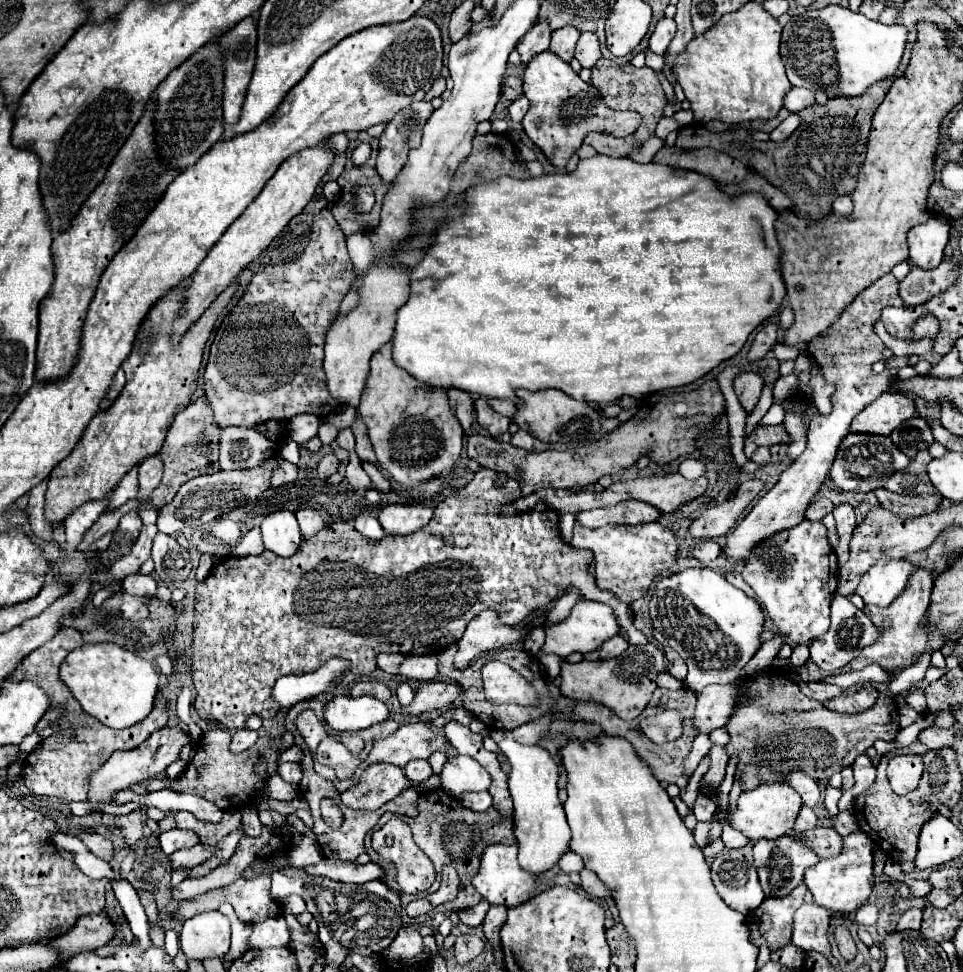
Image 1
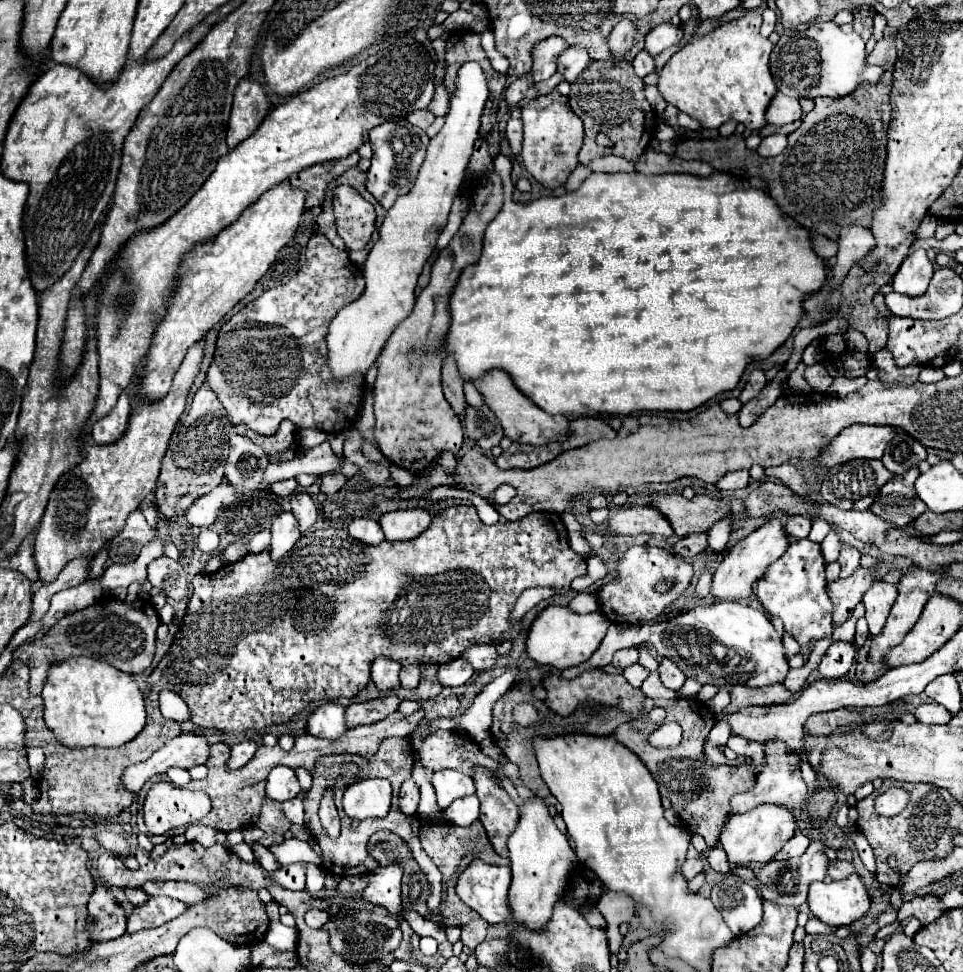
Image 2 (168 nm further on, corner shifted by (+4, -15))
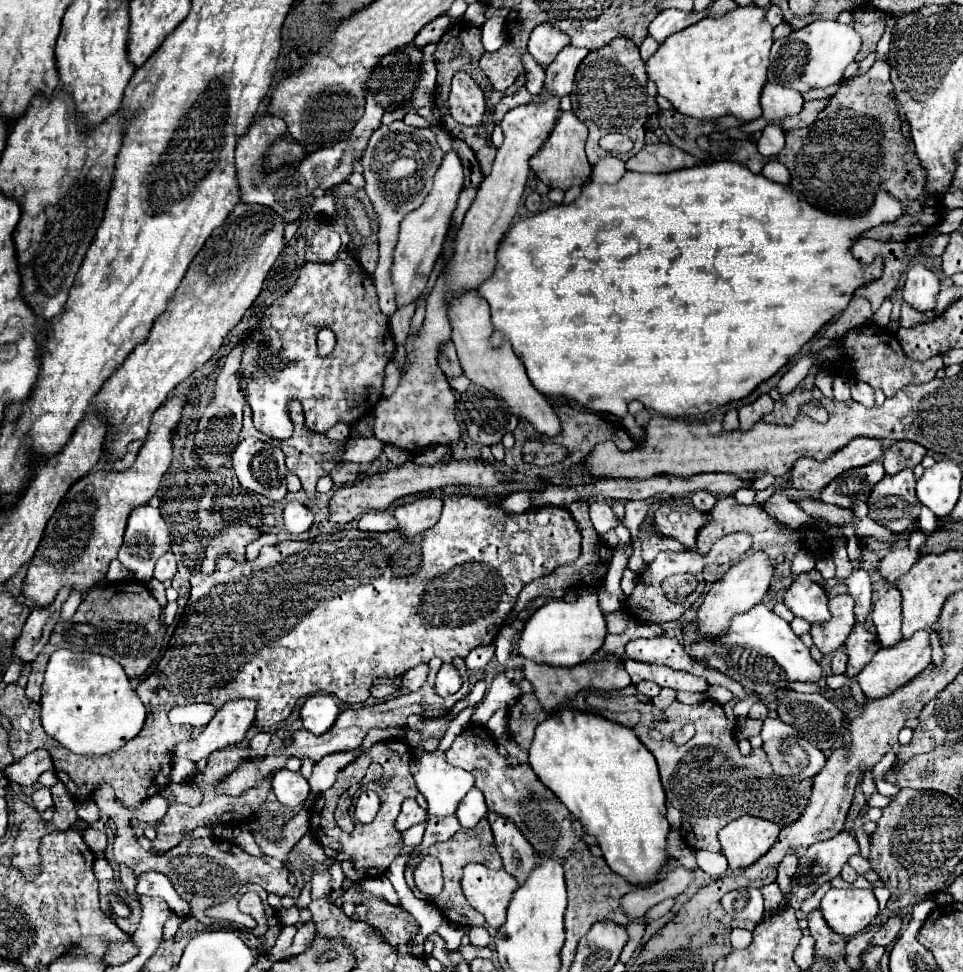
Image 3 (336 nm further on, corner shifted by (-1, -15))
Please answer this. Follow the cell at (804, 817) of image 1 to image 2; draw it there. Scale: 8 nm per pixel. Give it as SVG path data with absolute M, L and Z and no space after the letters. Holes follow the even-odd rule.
M803 833L793 835L793 837L785 843L785 847L783 847L773 859L775 859L775 861L785 861L785 859L791 859L791 857L799 857L799 855L803 855L803 851L809 847L809 843L811 843L811 839L809 839L807 835L803 835Z

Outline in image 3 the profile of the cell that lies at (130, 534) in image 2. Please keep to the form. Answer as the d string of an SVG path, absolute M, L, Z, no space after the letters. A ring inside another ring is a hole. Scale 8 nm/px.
M142 505L142 507L134 509L128 517L128 527L126 527L124 543L118 551L118 561L134 575L136 581L148 583L152 579L156 559L160 555L164 555L166 551L170 551L170 533L168 533L166 521L162 519L160 511L150 507L150 505Z

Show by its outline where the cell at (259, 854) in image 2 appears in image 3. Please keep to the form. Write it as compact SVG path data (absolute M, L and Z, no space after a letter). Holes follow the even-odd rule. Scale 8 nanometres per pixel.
M304 835L288 853L288 865L292 865L294 869L298 869L302 873L304 879L304 887L302 887L302 895L300 901L296 903L298 909L308 907L310 905L310 891L312 891L312 869L320 863L326 863L328 857L324 855L322 845L312 837L312 835Z

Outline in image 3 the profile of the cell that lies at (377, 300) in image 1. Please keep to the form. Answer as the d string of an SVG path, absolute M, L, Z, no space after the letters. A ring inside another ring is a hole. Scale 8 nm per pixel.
M450 149L448 153L444 153L444 159L434 175L434 185L430 193L426 195L424 203L418 209L406 213L406 217L400 223L400 235L394 247L394 263L390 267L390 277L392 277L392 287L396 291L398 309L416 301L418 295L424 291L428 277L432 273L432 267L438 255L442 253L446 233L452 223L452 213L456 209L456 201L462 187L464 187L464 167L462 167L460 155L454 149Z

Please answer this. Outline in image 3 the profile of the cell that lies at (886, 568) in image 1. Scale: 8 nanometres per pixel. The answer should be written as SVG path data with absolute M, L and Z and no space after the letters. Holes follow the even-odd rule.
M890 587L874 605L872 605L872 619L878 631L878 639L882 645L894 645L902 639L900 635L900 621L902 621L902 607L900 607L900 591Z

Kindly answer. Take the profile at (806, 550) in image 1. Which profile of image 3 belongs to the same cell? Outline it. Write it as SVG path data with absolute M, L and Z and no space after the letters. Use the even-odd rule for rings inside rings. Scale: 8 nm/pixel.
M796 573L792 585L784 589L784 605L800 619L814 623L824 623L832 617L828 609L828 595L824 587L810 579L810 573Z

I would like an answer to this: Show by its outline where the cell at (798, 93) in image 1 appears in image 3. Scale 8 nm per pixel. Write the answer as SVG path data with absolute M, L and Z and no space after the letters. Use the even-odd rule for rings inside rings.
M768 83L762 89L762 111L764 111L764 119L766 121L780 121L786 117L794 117L802 111L802 95L794 89L776 85L776 83Z

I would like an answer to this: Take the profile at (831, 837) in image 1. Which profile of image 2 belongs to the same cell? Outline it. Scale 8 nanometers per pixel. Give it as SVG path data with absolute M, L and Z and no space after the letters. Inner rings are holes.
M835 859L835 861L829 863L829 875L831 875L833 879L847 879L847 877L853 875L853 873L857 873L855 867L853 867L853 863L839 861L839 859Z

